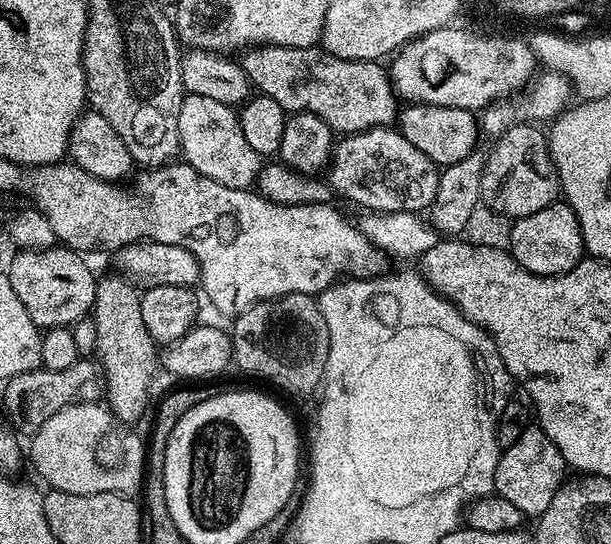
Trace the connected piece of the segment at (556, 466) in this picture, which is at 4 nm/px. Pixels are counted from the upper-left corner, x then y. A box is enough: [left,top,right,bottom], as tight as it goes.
[493,428,568,516]

